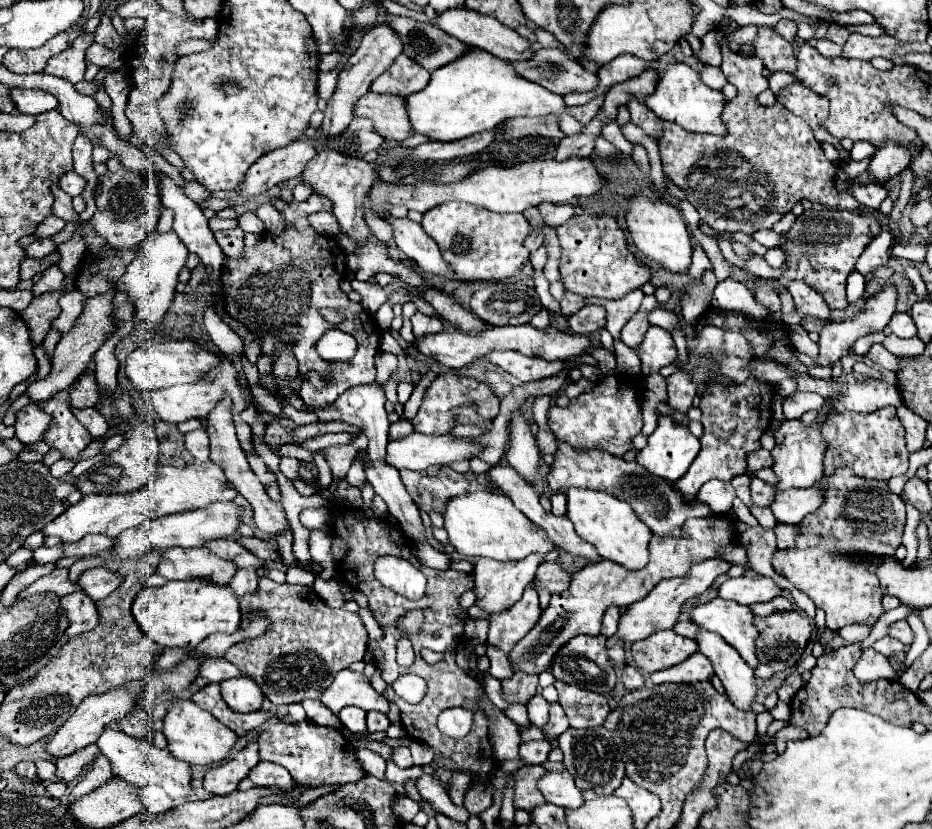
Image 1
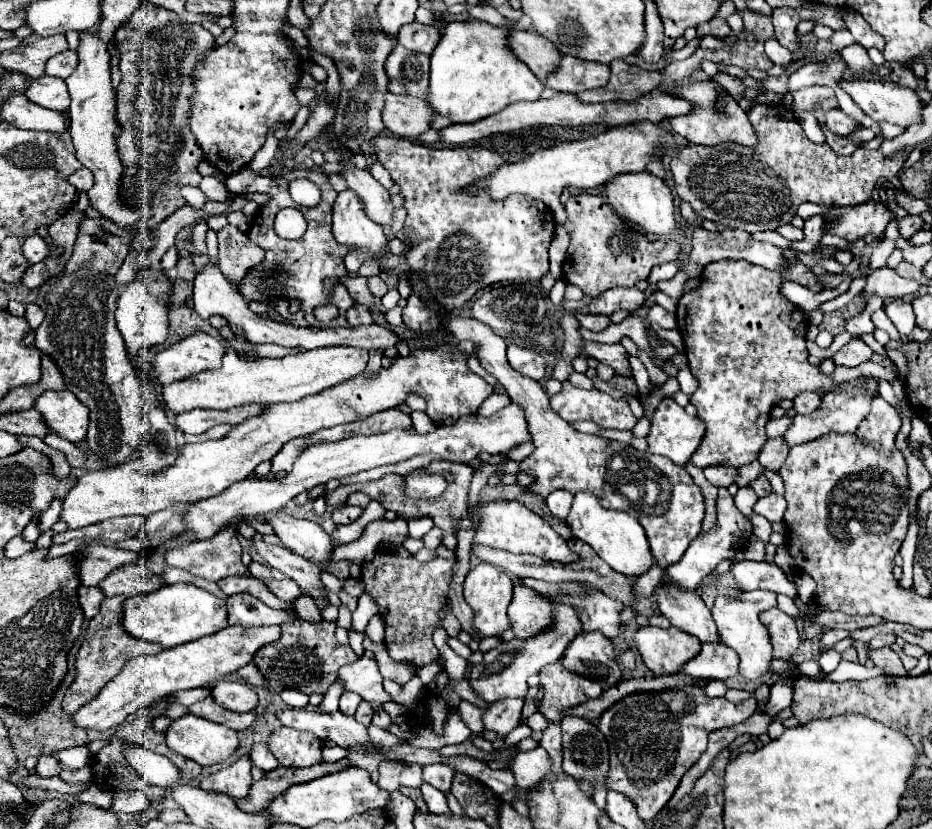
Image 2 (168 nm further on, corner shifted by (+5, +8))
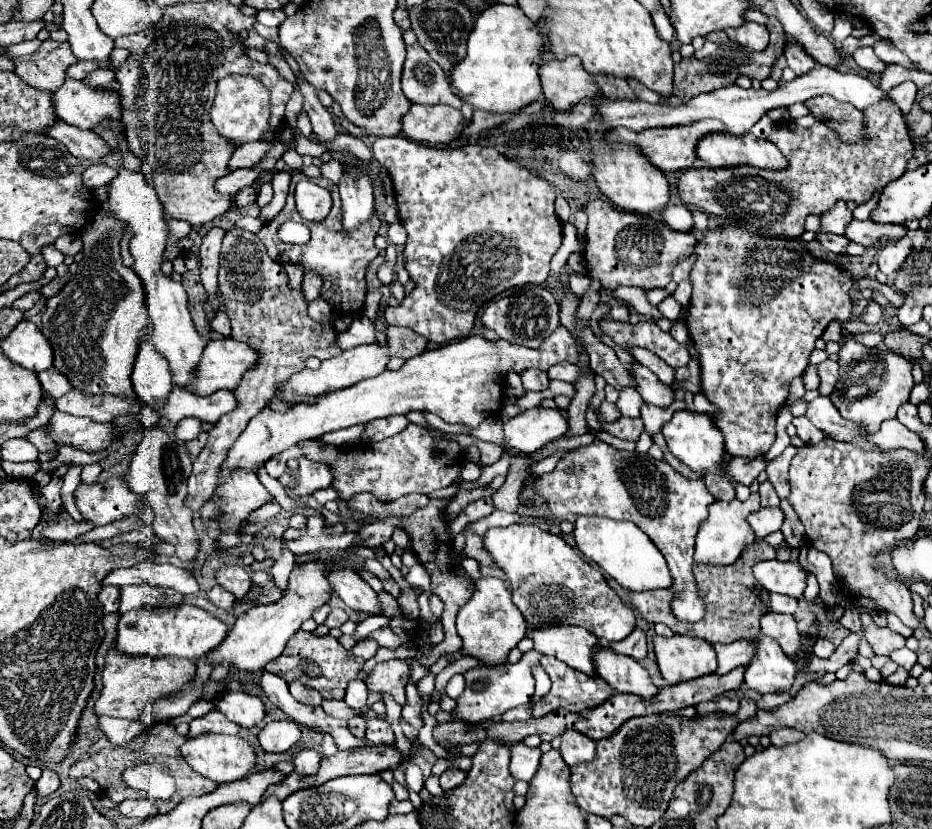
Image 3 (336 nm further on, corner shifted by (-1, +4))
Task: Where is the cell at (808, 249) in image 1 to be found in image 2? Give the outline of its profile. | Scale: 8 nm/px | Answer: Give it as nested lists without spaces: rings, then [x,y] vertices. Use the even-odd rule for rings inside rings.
[[[868,200],[866,204],[852,206],[842,218],[828,222],[828,234],[836,234],[848,242],[854,242],[876,230],[880,230],[878,234],[882,234],[888,222],[896,218],[896,214],[890,212],[888,202],[890,200]]]

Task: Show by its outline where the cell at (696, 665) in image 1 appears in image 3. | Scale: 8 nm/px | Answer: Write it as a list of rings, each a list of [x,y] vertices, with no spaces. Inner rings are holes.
[[[738,640],[730,644],[716,644],[716,654],[718,654],[716,674],[722,676],[738,666],[748,666],[754,656],[754,648],[746,640]]]

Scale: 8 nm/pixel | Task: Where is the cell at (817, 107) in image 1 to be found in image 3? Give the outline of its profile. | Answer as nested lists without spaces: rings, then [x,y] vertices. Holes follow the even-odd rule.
[[[816,96],[804,104],[820,122],[832,128],[842,142],[864,144],[868,140],[864,134],[864,114],[852,108],[852,104],[844,104],[832,96]]]

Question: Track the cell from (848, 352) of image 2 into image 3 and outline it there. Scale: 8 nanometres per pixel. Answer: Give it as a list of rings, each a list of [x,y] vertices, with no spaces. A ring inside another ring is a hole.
[[[826,360],[826,362],[818,364],[818,376],[820,376],[820,388],[818,390],[820,390],[820,394],[830,396],[830,392],[834,390],[834,386],[840,378],[838,370],[840,370],[840,364],[836,360]]]

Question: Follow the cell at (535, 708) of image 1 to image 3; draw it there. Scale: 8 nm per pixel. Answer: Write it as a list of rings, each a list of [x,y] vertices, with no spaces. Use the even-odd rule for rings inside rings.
[[[520,706],[514,710],[508,710],[506,714],[502,714],[502,720],[528,720],[532,718],[532,706]]]

